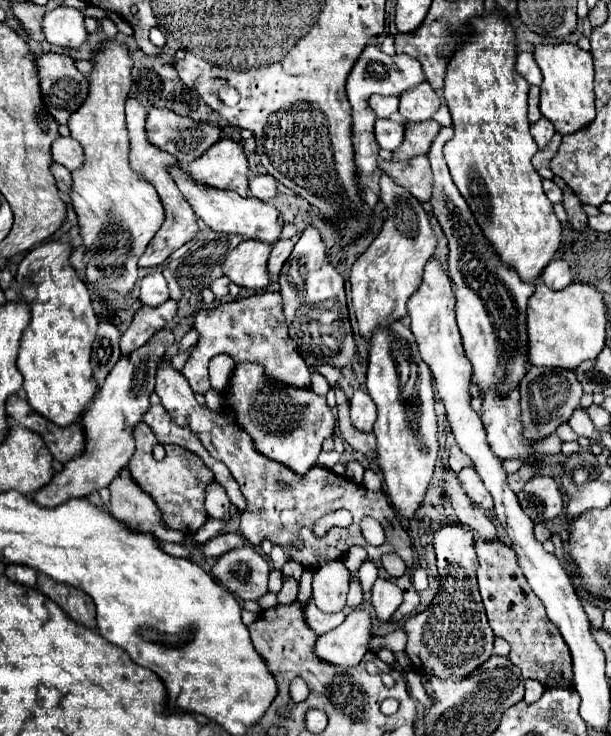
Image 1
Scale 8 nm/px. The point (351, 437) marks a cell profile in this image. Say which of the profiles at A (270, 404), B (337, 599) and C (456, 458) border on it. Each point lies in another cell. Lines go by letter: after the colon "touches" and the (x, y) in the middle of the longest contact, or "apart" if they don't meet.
A: touches (335, 424)
B: apart
C: apart

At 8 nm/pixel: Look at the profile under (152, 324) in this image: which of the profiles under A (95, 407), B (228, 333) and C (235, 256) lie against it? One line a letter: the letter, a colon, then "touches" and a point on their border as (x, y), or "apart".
A: touches (145, 341)
B: apart
C: apart

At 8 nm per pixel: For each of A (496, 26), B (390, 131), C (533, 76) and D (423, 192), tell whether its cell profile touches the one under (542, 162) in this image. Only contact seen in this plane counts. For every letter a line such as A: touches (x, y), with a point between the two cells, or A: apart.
A: touches (534, 166)
B: apart
C: apart
D: apart

